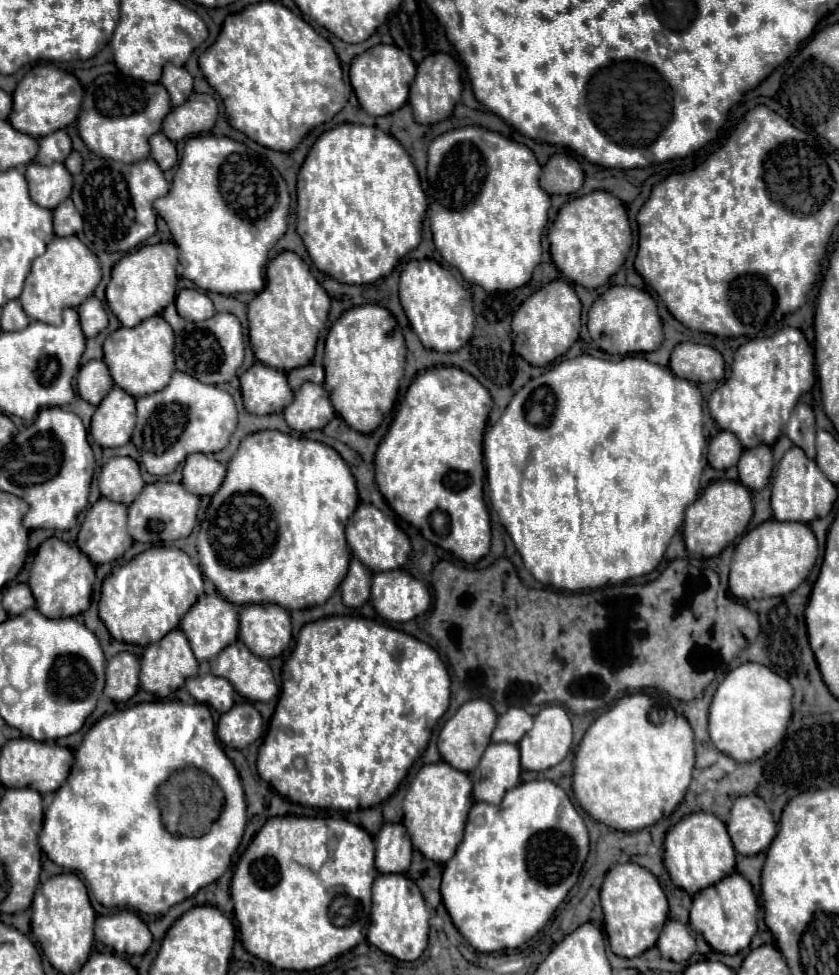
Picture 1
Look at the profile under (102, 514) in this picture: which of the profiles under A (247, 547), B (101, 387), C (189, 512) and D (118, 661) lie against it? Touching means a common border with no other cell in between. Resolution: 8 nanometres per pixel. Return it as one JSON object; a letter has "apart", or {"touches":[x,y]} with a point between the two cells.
{"A":"apart","B":"apart","C":{"touches":[127,526]},"D":"apart"}

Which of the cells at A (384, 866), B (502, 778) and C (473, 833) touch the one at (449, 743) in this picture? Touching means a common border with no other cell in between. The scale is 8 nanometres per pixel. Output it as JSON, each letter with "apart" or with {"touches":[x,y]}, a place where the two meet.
{"A":"apart","B":{"touches":[481,757]},"C":"apart"}

